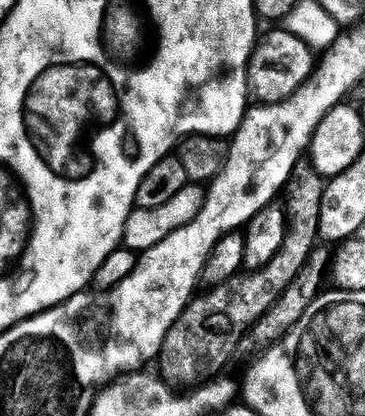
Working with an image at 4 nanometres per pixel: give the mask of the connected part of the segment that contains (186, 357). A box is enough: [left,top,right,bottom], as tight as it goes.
[158,160,326,392]

